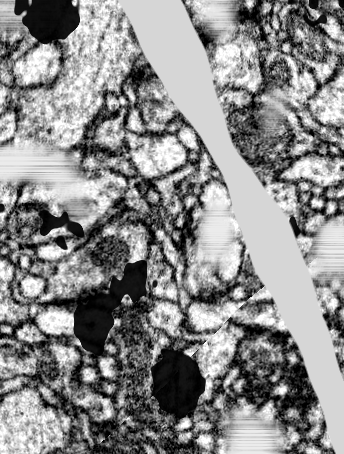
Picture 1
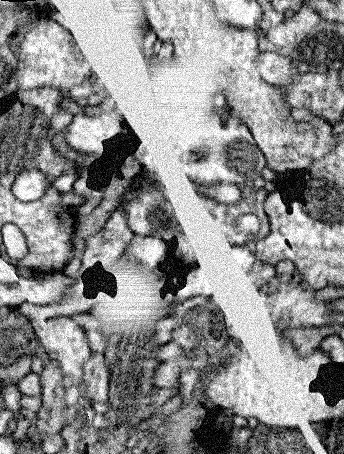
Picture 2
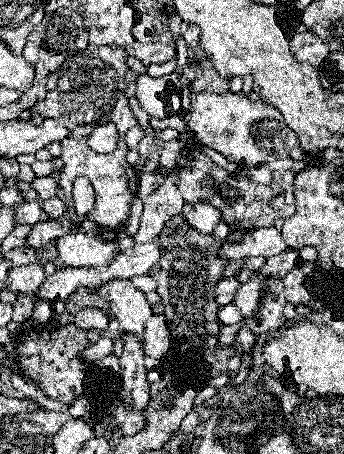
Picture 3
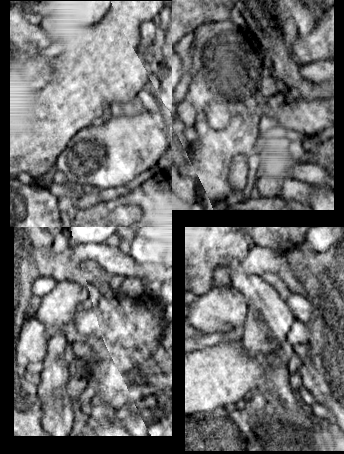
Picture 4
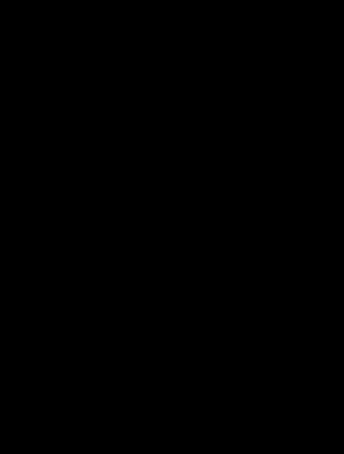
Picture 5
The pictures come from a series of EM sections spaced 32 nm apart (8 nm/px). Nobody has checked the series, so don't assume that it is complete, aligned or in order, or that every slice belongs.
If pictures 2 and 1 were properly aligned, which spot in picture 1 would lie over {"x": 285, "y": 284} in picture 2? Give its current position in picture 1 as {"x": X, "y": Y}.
{"x": 8, "y": 349}

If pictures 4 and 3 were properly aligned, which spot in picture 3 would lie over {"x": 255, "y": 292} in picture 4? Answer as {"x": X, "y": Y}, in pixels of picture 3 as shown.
{"x": 274, "y": 274}

